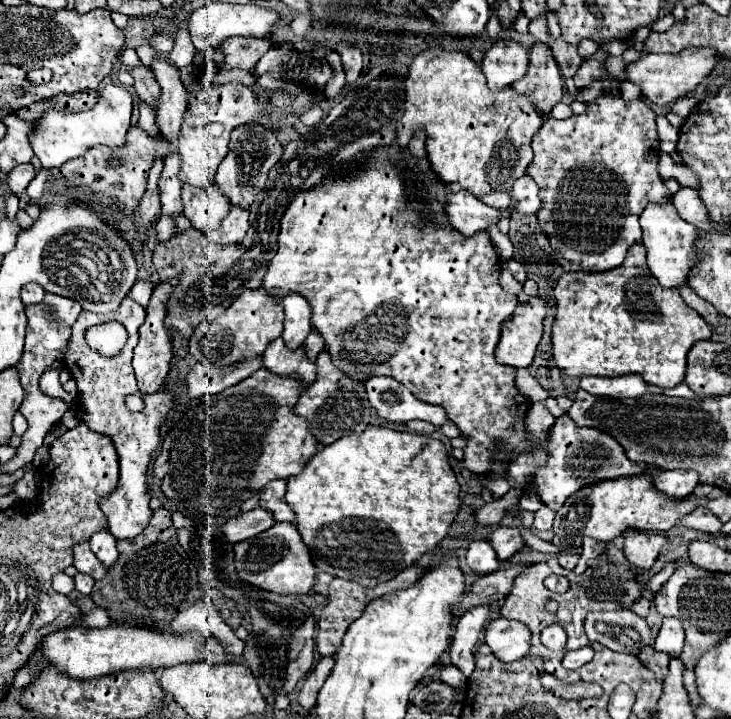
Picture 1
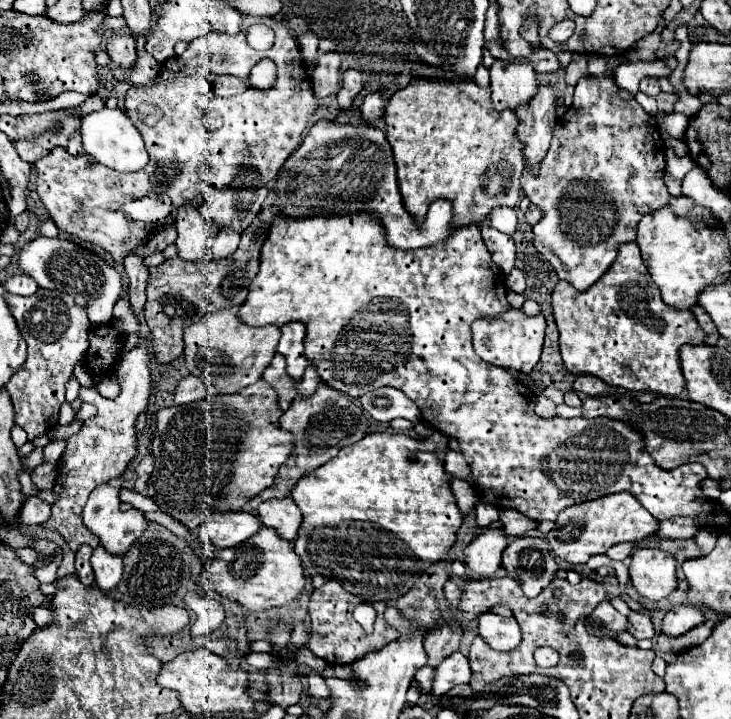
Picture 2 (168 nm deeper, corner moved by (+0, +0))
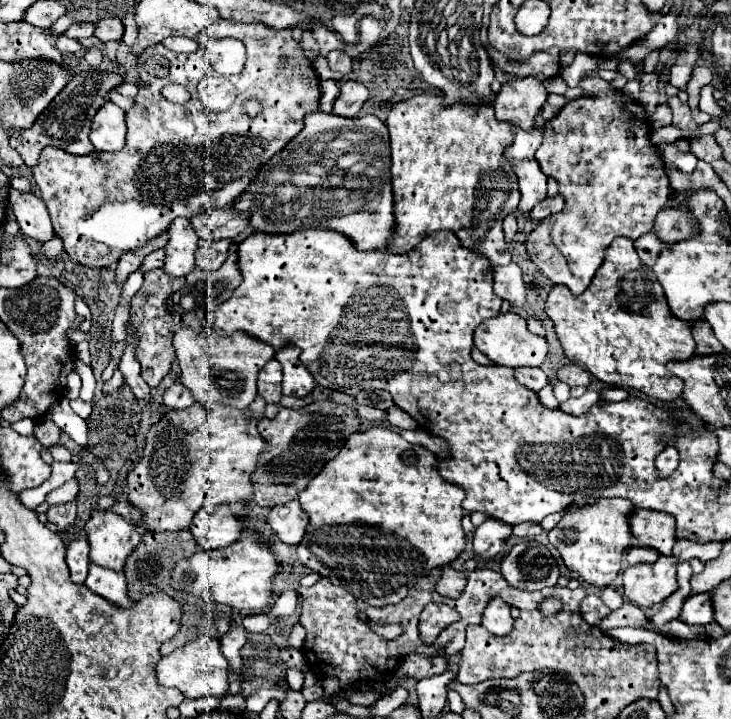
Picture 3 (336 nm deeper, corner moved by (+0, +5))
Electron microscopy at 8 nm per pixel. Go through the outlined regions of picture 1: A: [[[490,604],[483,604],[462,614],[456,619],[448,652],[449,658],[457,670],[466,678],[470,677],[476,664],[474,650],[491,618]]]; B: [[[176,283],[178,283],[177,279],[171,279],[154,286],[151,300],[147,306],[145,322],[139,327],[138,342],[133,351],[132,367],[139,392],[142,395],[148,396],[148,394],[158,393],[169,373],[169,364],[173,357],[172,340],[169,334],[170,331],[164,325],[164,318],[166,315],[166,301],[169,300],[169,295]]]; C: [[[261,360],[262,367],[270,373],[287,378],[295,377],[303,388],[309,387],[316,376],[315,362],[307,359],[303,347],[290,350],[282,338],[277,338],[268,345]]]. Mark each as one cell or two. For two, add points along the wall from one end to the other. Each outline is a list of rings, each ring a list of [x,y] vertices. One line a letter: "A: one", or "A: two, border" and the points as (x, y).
A: one
B: one
C: one

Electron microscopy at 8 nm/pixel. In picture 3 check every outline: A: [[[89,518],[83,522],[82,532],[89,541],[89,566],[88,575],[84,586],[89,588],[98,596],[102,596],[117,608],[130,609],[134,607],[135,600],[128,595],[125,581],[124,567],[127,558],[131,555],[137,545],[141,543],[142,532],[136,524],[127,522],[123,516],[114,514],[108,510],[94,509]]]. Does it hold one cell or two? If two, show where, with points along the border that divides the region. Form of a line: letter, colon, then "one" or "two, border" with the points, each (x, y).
A: two, border (90, 563), (107, 567), (123, 571)

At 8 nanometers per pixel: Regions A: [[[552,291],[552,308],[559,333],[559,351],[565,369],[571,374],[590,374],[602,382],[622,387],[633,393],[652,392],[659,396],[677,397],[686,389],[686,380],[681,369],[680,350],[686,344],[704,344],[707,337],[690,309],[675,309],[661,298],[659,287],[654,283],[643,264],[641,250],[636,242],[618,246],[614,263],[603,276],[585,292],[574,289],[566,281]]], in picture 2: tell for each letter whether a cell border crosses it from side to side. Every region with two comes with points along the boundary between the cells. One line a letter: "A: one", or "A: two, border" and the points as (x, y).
A: one

